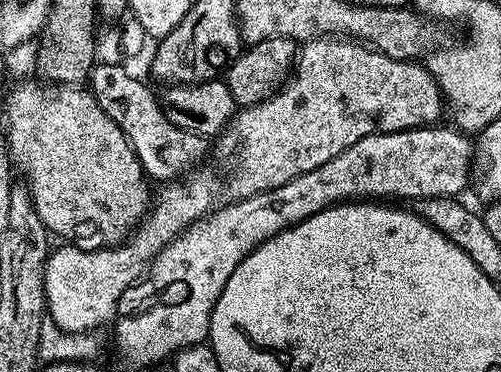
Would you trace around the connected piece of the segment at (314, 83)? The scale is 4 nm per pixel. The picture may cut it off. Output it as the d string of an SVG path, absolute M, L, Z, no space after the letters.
M316 37L305 42L297 50L294 68L282 88L258 105L239 108L226 128L213 138L208 157L214 160L214 165L199 164L189 175L163 184L125 241L108 249L77 249L75 245L62 243L55 253L53 250L47 256L42 272L42 290L46 292L49 320L63 333L87 333L97 330L97 325L109 326L118 312L118 300L129 285L145 274L155 255L168 247L168 243L172 243L172 239L176 239L188 226L213 213L223 202L248 199L252 195L272 191L288 183L288 179L296 179L296 175L304 175L304 171L316 171L320 163L336 159L340 151L373 133L395 133L433 126L441 113L444 113L442 91L425 64L417 60L392 59L379 49L372 49L369 44L353 39Z

